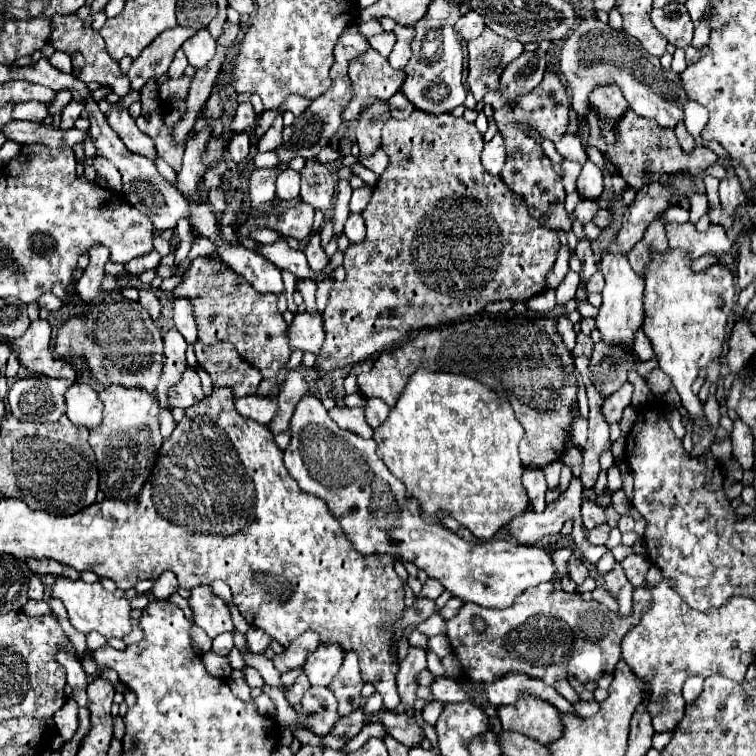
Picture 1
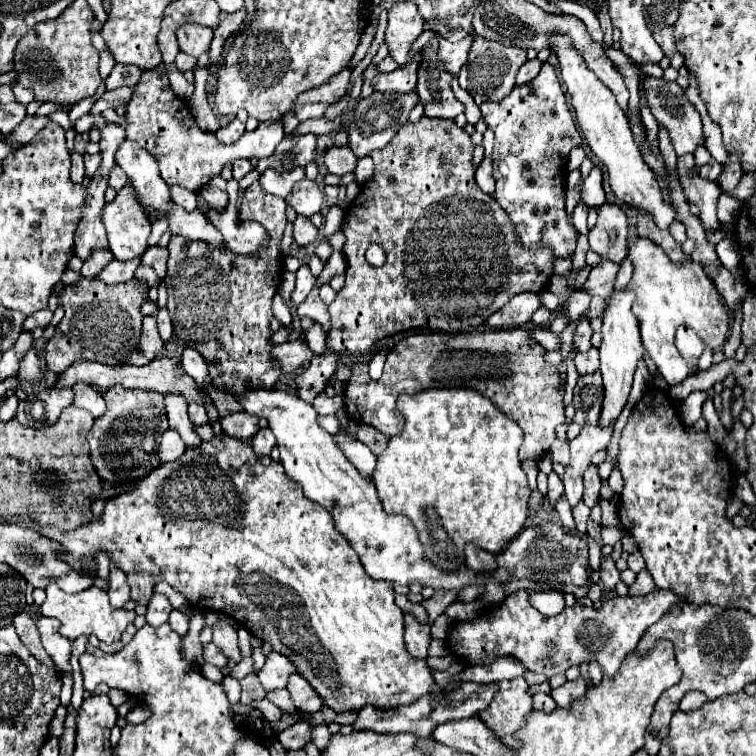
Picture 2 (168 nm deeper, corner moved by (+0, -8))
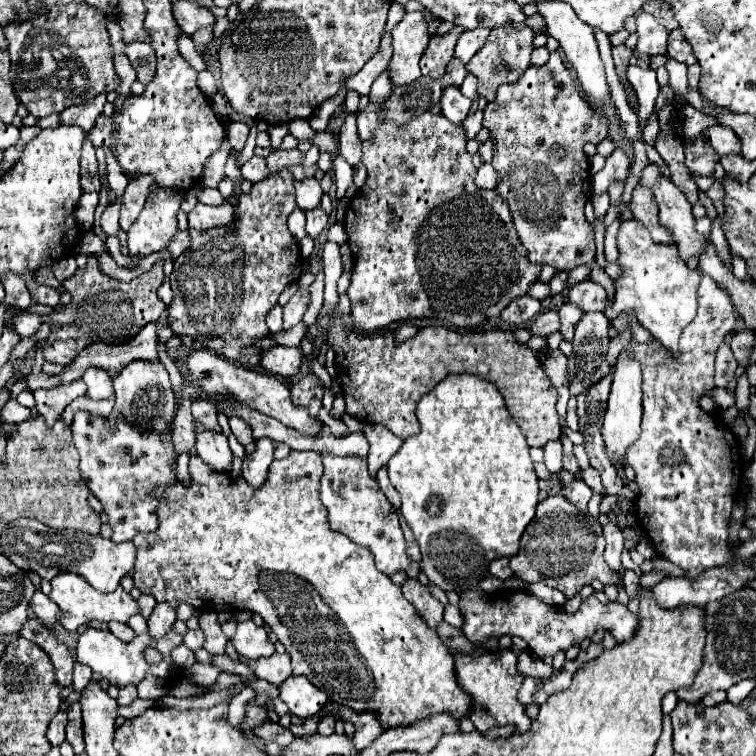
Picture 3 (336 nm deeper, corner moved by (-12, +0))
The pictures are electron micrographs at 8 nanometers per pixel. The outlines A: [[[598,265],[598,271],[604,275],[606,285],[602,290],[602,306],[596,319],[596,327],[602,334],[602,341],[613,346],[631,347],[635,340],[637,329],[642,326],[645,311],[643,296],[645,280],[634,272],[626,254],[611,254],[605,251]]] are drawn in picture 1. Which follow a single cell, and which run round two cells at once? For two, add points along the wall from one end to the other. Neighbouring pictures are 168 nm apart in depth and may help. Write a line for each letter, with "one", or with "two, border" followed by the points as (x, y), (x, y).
A: one

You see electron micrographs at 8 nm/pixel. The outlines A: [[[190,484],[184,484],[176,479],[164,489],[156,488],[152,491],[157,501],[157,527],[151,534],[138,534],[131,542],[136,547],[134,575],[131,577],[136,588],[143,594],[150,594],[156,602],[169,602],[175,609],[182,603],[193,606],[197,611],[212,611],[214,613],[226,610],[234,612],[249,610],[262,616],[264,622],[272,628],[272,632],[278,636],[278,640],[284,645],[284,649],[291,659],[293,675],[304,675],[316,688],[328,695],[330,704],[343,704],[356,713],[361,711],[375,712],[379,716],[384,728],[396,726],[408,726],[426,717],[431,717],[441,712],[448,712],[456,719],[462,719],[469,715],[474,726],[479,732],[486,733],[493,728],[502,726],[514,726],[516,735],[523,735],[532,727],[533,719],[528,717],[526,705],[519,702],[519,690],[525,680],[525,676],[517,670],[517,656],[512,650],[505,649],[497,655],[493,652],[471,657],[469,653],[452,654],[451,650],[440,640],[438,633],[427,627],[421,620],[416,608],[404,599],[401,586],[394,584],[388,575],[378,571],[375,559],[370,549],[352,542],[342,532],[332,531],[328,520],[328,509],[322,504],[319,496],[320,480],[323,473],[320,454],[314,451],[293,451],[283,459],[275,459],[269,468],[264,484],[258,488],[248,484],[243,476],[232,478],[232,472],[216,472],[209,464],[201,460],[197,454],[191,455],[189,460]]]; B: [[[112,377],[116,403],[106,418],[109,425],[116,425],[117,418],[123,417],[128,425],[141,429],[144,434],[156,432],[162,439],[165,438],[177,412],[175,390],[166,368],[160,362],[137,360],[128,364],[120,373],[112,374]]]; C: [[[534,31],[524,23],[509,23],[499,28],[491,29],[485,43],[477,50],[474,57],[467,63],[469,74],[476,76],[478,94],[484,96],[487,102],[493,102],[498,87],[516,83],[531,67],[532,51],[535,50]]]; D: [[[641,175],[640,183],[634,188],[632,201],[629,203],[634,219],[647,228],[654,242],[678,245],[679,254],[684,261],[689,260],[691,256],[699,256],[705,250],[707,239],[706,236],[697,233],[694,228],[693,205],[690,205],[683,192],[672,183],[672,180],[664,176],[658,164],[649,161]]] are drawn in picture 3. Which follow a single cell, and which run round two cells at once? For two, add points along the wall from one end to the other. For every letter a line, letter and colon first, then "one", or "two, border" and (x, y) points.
A: two, border (454, 654), (456, 681), (471, 700), (469, 714)
B: one
C: one
D: two, border (639, 185), (646, 187), (650, 192), (656, 204), (659, 221), (672, 233), (675, 242)

